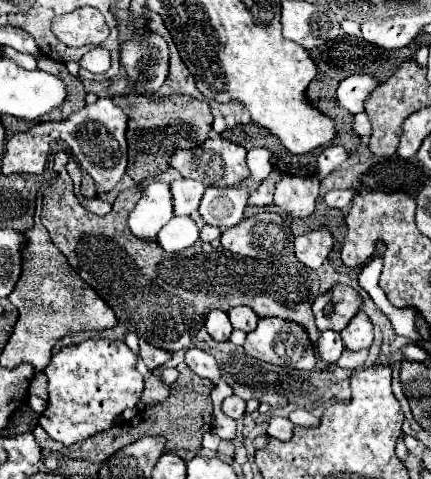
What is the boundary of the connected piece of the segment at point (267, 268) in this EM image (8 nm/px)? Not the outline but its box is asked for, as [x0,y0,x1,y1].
[42,152,320,352]

